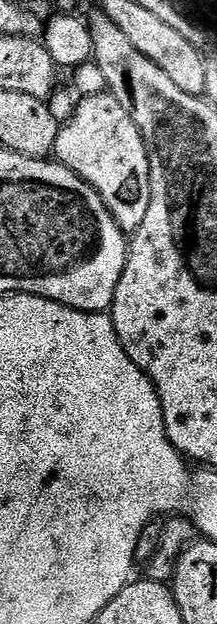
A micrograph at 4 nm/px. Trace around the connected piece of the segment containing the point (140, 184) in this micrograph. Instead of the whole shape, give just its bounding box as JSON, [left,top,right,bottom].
[53,91,150,234]

